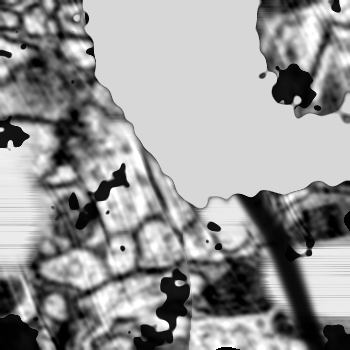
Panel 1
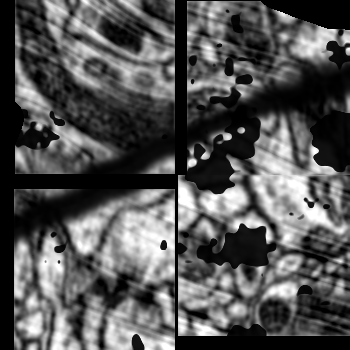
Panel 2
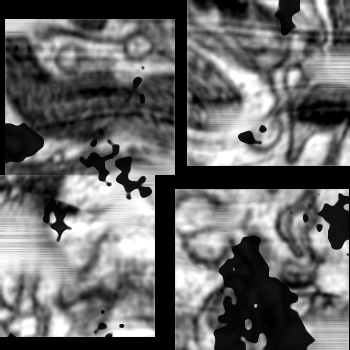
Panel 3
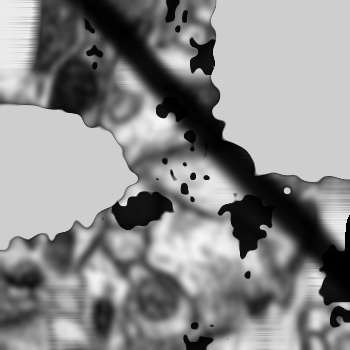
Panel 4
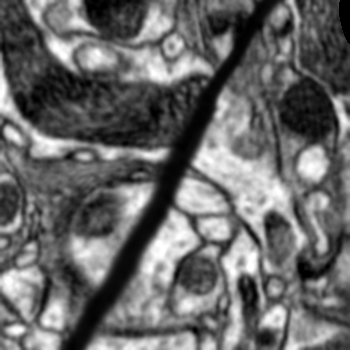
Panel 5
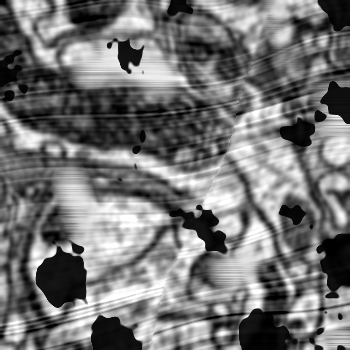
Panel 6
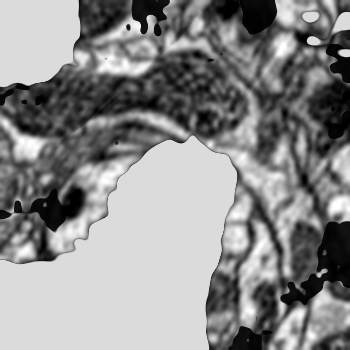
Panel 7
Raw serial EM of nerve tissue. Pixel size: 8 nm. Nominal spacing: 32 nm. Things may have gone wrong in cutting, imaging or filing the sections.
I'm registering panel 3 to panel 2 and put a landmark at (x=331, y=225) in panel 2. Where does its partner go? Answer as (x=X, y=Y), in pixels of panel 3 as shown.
(x=292, y=256)

